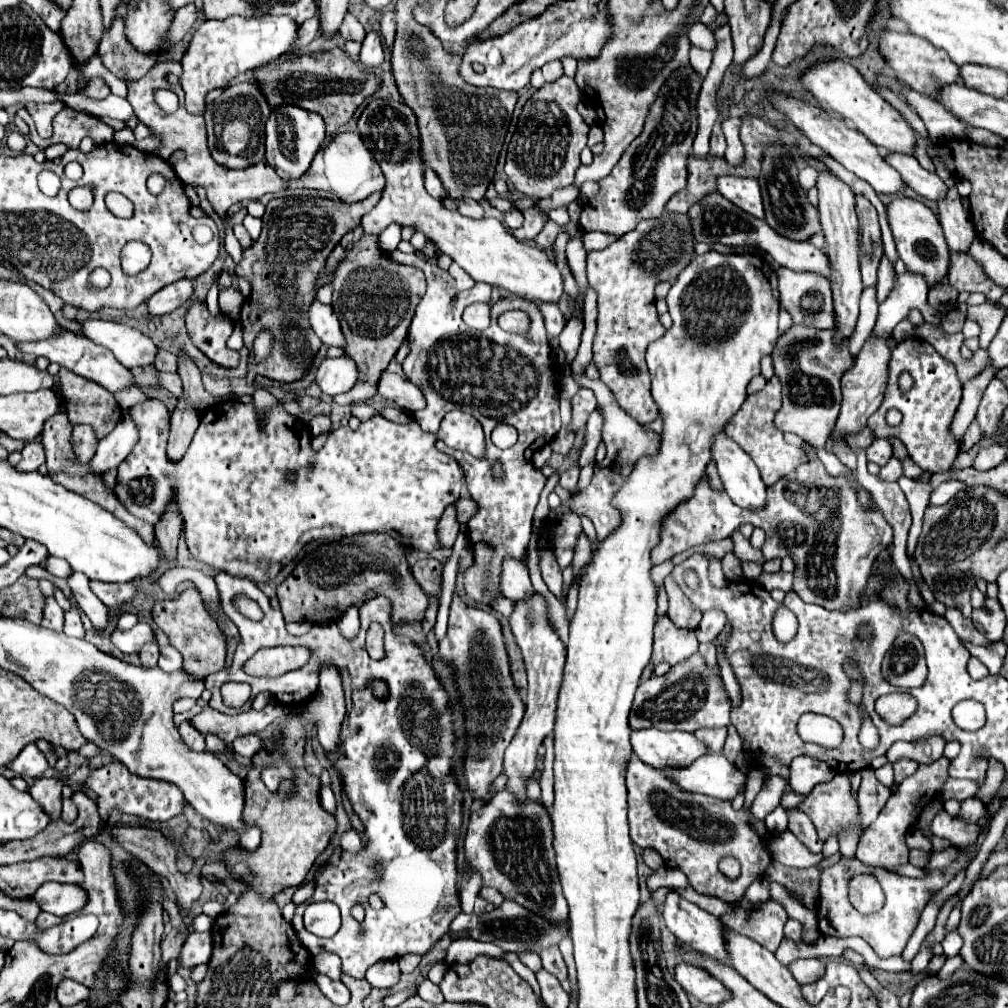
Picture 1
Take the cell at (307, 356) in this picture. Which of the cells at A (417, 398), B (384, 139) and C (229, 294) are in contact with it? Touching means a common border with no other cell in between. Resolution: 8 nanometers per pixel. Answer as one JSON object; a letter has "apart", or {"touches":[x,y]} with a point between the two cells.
{"A":"apart","B":{"touches":[373,208]},"C":{"touches":[240,309]}}

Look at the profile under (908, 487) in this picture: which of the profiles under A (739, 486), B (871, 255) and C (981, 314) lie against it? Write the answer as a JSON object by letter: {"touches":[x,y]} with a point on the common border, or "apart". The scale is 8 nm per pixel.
{"A":"apart","B":"apart","C":"apart"}

